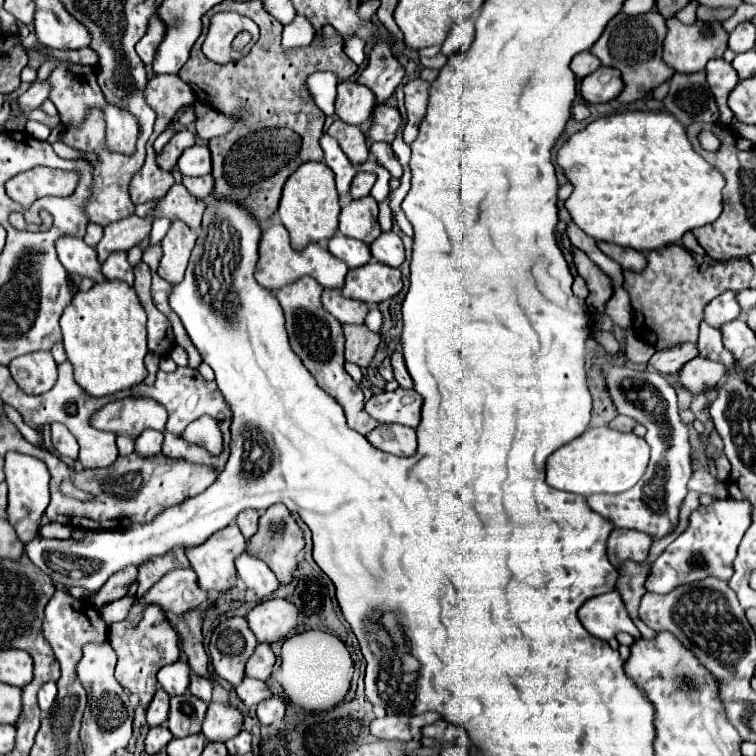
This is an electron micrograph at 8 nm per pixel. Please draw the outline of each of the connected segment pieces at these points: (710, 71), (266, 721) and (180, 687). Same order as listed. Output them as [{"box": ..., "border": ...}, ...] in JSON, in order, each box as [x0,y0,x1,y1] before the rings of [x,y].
[{"box":[705,60,739,126],"border":[[[709,60],[705,66],[705,72],[707,72],[707,84],[709,84],[709,88],[715,96],[715,102],[719,106],[719,112],[721,112],[719,122],[723,126],[729,126],[733,120],[733,112],[727,106],[727,96],[739,82],[737,72],[725,60]]]},{"box":[257,696,285,726],"border":[[[273,696],[257,706],[257,718],[259,718],[259,724],[263,724],[263,726],[269,726],[269,724],[281,720],[283,714],[285,714],[285,700],[279,696]]]},{"box":[157,662,189,696],"border":[[[175,662],[171,666],[163,666],[157,672],[157,680],[161,684],[161,688],[169,694],[169,696],[177,696],[187,692],[189,688],[189,666],[185,662]]]}]

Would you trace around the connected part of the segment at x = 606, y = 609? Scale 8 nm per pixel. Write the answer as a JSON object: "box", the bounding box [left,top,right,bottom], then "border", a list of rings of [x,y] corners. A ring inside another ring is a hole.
{"box":[579,592,639,640],"border":[[[609,592],[589,598],[579,608],[579,620],[599,640],[611,640],[617,632],[629,632],[633,638],[639,638],[639,630],[631,622],[625,604],[619,592]]]}

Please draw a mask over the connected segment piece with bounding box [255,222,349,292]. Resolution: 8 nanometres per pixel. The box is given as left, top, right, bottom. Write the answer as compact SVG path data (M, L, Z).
M273 222L271 226L267 226L263 230L263 236L259 242L259 262L257 262L257 270L255 270L255 280L271 292L299 280L301 276L315 278L323 288L343 288L347 270L349 270L347 264L341 264L341 260L333 258L333 254L327 252L325 248L321 248L319 244L309 244L303 252L295 252L289 246L289 234L287 234L285 226L279 222Z

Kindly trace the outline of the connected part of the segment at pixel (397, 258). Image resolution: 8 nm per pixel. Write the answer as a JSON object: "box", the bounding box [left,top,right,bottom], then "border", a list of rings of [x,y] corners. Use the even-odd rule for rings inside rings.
{"box":[371,232,405,268],"border":[[[383,232],[373,244],[371,244],[371,254],[377,262],[399,268],[405,260],[405,250],[403,242],[395,232]]]}

